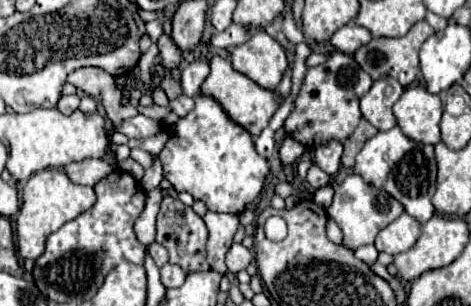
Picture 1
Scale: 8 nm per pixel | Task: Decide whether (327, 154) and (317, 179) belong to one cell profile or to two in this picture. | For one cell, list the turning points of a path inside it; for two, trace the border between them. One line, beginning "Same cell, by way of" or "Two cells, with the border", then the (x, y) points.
Two cells, with the border (314, 164), (317, 165), (317, 168), (320, 168), (322, 171), (328, 173), (328, 175), (335, 177)

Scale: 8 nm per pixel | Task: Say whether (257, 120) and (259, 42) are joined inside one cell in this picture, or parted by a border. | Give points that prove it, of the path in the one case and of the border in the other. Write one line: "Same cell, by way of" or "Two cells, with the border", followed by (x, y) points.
Two cells, with the border (230, 58), (232, 67), (236, 71), (243, 73), (248, 79), (252, 79), (254, 83), (260, 85), (260, 87), (275, 92)

